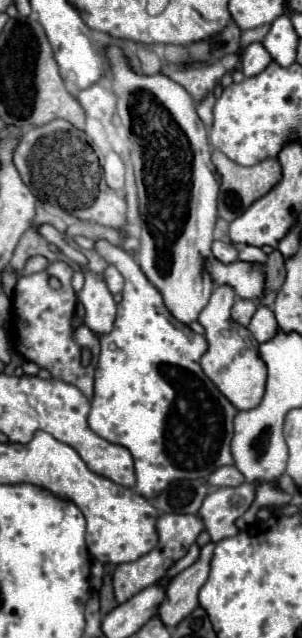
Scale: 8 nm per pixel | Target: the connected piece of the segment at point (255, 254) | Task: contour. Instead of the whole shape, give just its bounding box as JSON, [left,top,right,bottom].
[239,244,267,264]

